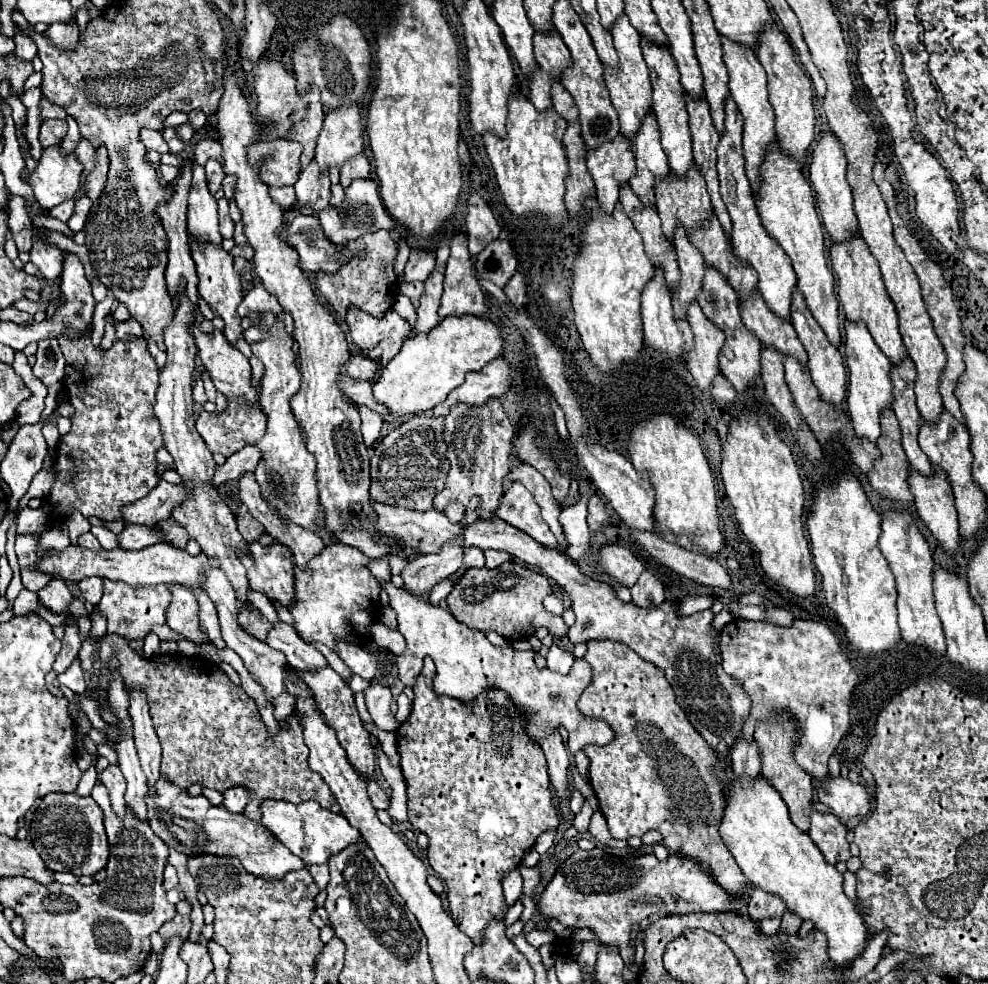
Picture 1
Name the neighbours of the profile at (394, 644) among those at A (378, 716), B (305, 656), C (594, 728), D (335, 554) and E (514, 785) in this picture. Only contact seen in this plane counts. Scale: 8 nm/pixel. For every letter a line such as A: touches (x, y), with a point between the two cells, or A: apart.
A: apart
B: apart
C: touches (405, 641)
D: touches (368, 628)
E: apart

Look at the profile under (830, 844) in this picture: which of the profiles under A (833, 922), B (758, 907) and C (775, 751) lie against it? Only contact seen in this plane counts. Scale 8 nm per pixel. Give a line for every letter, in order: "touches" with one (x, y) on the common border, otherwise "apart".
A: touches (819, 850)
B: apart
C: touches (809, 820)

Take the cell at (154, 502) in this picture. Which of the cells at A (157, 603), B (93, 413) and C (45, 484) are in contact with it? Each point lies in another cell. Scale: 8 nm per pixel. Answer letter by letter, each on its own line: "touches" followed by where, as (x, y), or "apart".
A: apart
B: touches (137, 500)
C: apart

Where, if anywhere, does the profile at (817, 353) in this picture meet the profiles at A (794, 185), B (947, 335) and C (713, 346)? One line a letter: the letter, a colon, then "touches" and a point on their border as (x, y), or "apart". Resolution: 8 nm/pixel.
A: touches (814, 319)
B: apart
C: apart

